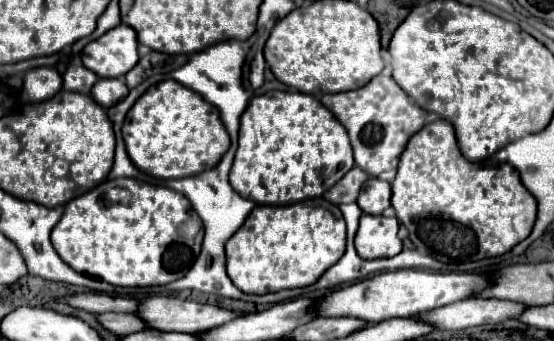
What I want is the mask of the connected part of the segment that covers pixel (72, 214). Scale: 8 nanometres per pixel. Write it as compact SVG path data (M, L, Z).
M113 179L103 181L85 195L69 201L65 205L61 221L51 231L51 241L59 257L81 275L97 277L111 285L121 287L167 285L171 281L181 279L187 273L187 265L193 265L201 251L203 231L195 229L195 235L191 233L187 233L187 237L179 235L179 225L191 219L197 219L197 215L193 213L189 199L183 197L181 193L139 179Z

